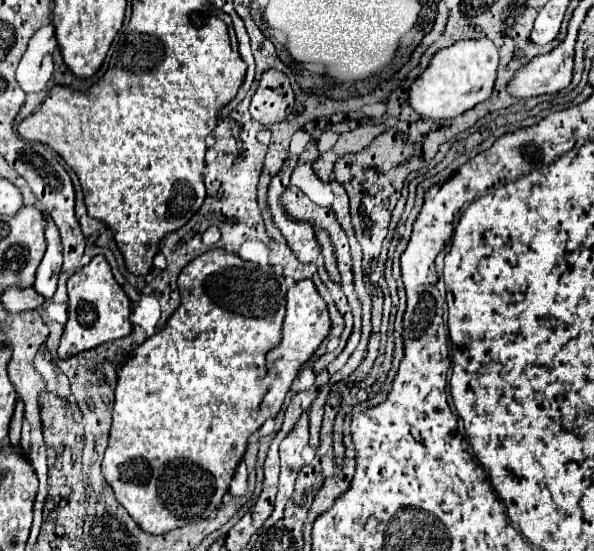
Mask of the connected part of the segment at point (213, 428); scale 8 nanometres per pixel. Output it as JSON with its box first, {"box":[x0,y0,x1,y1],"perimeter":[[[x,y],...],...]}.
{"box":[102,247,332,535],"perimeter":[[[218,247],[198,255],[182,269],[178,289],[182,303],[164,329],[148,337],[118,367],[110,441],[102,461],[102,473],[112,485],[116,499],[150,535],[198,523],[206,517],[208,509],[222,505],[222,497],[230,489],[250,435],[268,417],[276,415],[276,411],[260,409],[264,395],[272,393],[276,401],[284,401],[298,371],[310,361],[332,329],[326,301],[310,279],[302,279],[288,289],[284,275],[276,275],[270,265],[260,267],[242,261],[236,253]]]}

